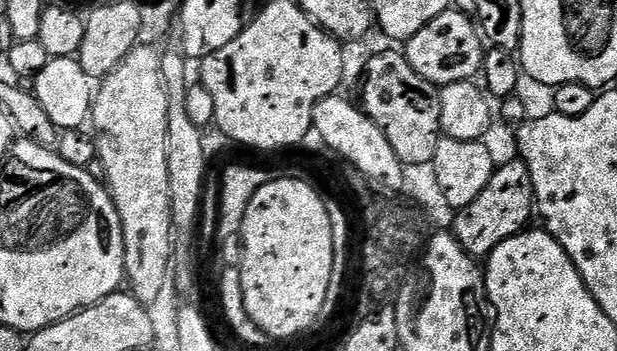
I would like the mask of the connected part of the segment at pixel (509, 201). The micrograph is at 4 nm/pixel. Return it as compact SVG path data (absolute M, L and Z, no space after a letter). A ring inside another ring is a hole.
M521 161L496 166L489 185L485 185L477 201L458 208L453 234L472 257L486 257L501 245L501 241L524 230L530 224L527 222L531 219L531 211L533 215L536 207L535 190L527 166Z

